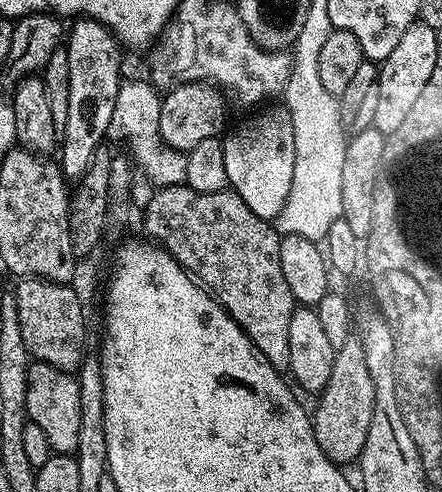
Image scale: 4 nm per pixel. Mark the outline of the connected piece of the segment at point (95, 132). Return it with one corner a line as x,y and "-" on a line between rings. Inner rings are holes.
78,17
69,24
64,46
68,53
68,121
60,133
60,166
67,180
78,181
95,162
98,146
110,131
116,93
124,81
124,48
115,35
100,21

